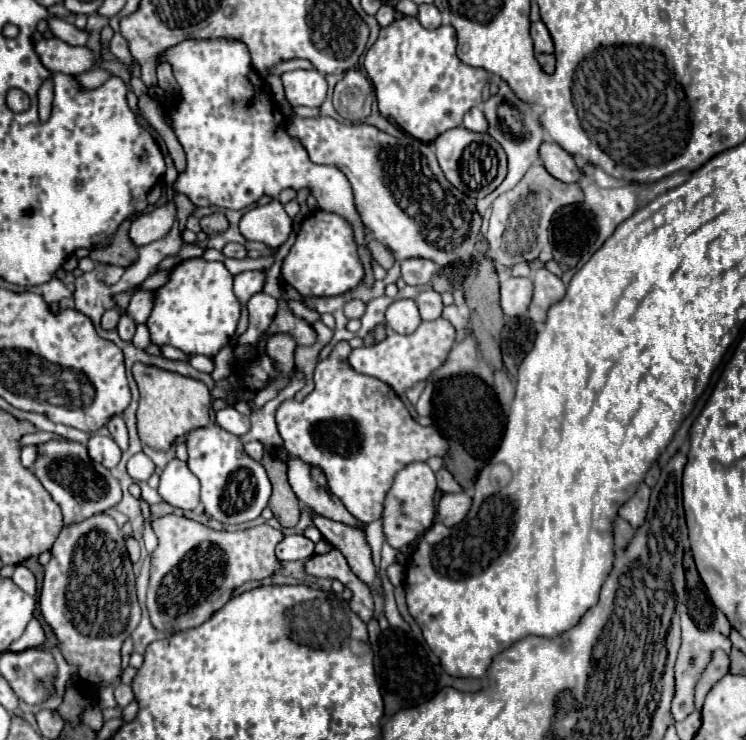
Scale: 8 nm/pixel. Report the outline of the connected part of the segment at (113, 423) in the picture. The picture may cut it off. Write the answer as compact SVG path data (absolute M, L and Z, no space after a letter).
M116 415L116 417L110 419L108 431L110 431L112 439L118 443L118 447L120 447L122 451L126 451L126 449L128 449L128 429L126 429L126 423L122 421L120 415Z

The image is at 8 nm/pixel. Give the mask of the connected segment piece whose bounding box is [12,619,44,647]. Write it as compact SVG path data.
M32 619L20 639L16 639L12 645L30 645L30 647L40 647L44 643L44 629L38 623L38 619Z

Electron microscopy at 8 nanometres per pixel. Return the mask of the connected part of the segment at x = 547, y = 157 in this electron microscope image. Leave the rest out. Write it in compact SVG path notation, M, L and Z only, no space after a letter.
M544 141L538 149L540 153L540 161L544 165L544 169L554 177L560 179L562 183L574 183L582 177L580 169L576 167L572 155L568 155L560 145L552 143L552 141Z

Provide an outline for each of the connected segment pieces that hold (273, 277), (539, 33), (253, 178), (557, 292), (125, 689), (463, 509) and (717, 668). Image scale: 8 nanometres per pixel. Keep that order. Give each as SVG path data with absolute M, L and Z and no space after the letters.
M292 231L288 241L286 241L286 243L284 243L284 245L278 249L273 266L265 271L266 285L264 285L263 291L274 297L276 300L282 298L282 294L280 293L279 288L281 265L284 257L286 257L288 254L288 251L291 249L295 240L296 233Z
M534 21L530 25L530 35L534 39L534 51L536 53L552 53L554 51L552 37L550 37L550 33L542 21Z
M184 39L176 47L168 47L162 53L162 61L172 65L174 77L180 85L180 99L172 101L176 105L172 109L172 129L186 151L186 171L178 175L176 183L172 185L174 191L188 195L194 205L216 205L224 209L244 209L254 205L262 195L278 197L284 189L304 189L308 187L310 193L318 199L322 211L338 213L344 217L354 231L354 241L358 247L366 247L364 225L354 209L352 201L352 187L346 175L330 165L314 165L308 159L306 149L286 133L286 121L280 113L278 105L272 103L264 81L256 79L256 73L250 65L248 47L236 39Z
M546 267L536 269L532 273L532 283L534 283L534 297L532 297L528 313L534 323L542 323L546 319L548 307L564 297L566 287L560 281L560 277L550 273Z
M124 683L116 687L116 693L114 693L114 695L116 695L116 701L118 701L118 705L120 705L120 707L126 707L126 705L134 699L132 687L130 687L130 685L124 685Z
M466 493L442 495L442 499L438 503L438 519L446 527L454 527L456 523L460 523L466 517L470 503L472 503L472 499Z
M718 649L712 653L710 663L702 671L702 675L698 677L698 683L694 687L694 709L696 711L702 709L702 701L704 701L706 693L710 691L710 687L728 673L728 665L730 665L730 661L728 661L728 655L724 651Z

